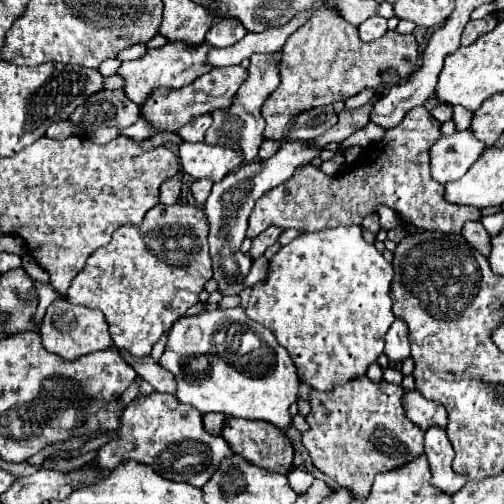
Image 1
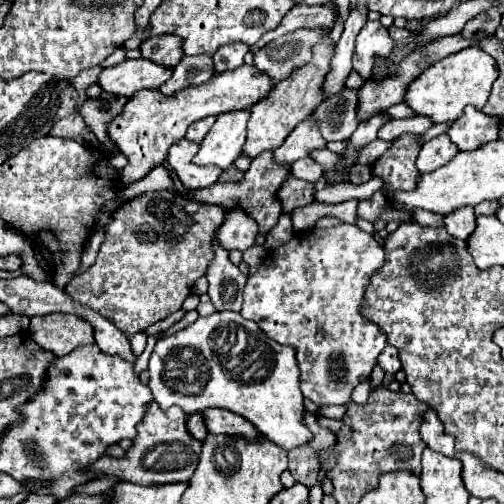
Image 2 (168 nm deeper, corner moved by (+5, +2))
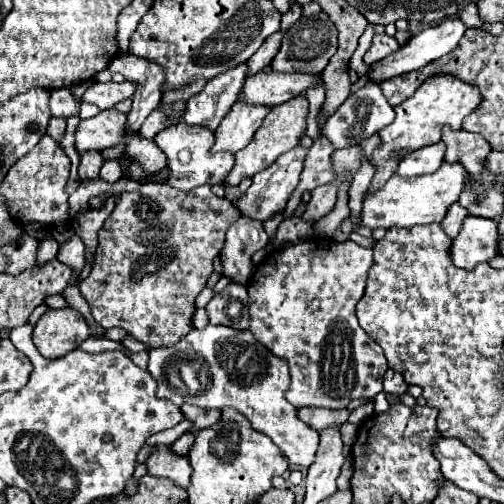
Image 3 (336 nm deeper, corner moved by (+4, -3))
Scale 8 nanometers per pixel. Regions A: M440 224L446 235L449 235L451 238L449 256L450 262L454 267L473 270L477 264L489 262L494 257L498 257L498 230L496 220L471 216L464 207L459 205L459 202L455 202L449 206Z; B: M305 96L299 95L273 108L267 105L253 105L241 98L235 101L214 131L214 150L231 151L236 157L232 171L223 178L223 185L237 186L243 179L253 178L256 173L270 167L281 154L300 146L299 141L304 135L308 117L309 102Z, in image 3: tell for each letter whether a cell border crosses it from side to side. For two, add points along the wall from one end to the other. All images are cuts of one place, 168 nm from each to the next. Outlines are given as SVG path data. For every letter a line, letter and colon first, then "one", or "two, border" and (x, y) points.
A: two, border (468, 214), (462, 221), (457, 233), (451, 239)
B: two, border (271, 108), (252, 135), (252, 139), (234, 153)

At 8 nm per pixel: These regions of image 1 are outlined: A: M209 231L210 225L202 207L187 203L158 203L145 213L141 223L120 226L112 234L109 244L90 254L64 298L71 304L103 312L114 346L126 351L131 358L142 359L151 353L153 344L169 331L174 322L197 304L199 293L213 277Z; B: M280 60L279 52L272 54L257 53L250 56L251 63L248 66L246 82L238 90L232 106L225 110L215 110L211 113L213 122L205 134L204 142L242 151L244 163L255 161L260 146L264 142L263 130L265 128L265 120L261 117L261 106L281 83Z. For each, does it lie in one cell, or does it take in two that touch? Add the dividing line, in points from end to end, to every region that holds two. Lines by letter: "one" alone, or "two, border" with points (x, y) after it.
A: one
B: one

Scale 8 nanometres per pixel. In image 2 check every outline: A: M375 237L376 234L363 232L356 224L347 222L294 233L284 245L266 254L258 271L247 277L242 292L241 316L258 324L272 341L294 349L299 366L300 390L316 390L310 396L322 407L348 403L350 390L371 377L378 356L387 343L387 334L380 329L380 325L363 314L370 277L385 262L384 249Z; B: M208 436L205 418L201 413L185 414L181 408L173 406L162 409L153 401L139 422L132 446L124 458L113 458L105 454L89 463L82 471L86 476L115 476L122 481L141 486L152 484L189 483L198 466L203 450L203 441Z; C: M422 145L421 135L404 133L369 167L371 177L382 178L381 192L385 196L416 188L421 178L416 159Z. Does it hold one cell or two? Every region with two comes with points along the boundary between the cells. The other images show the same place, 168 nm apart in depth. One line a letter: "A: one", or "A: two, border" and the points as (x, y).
A: one
B: two, border (187, 415), (187, 430), (194, 437), (202, 441)
C: one

